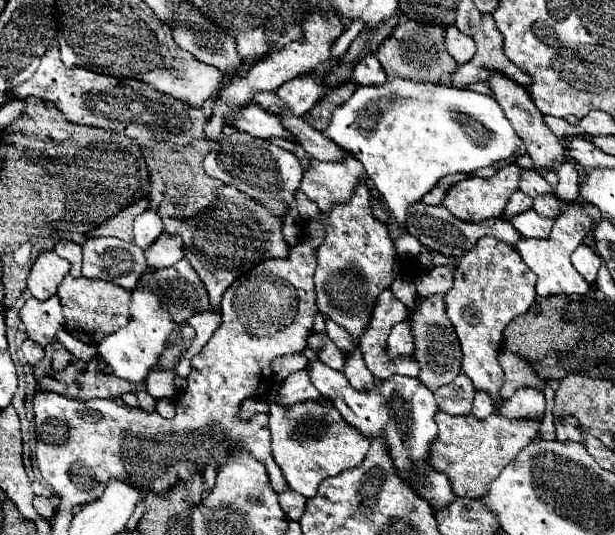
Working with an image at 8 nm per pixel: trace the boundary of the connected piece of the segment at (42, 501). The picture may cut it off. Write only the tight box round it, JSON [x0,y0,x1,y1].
[34,496,54,518]

